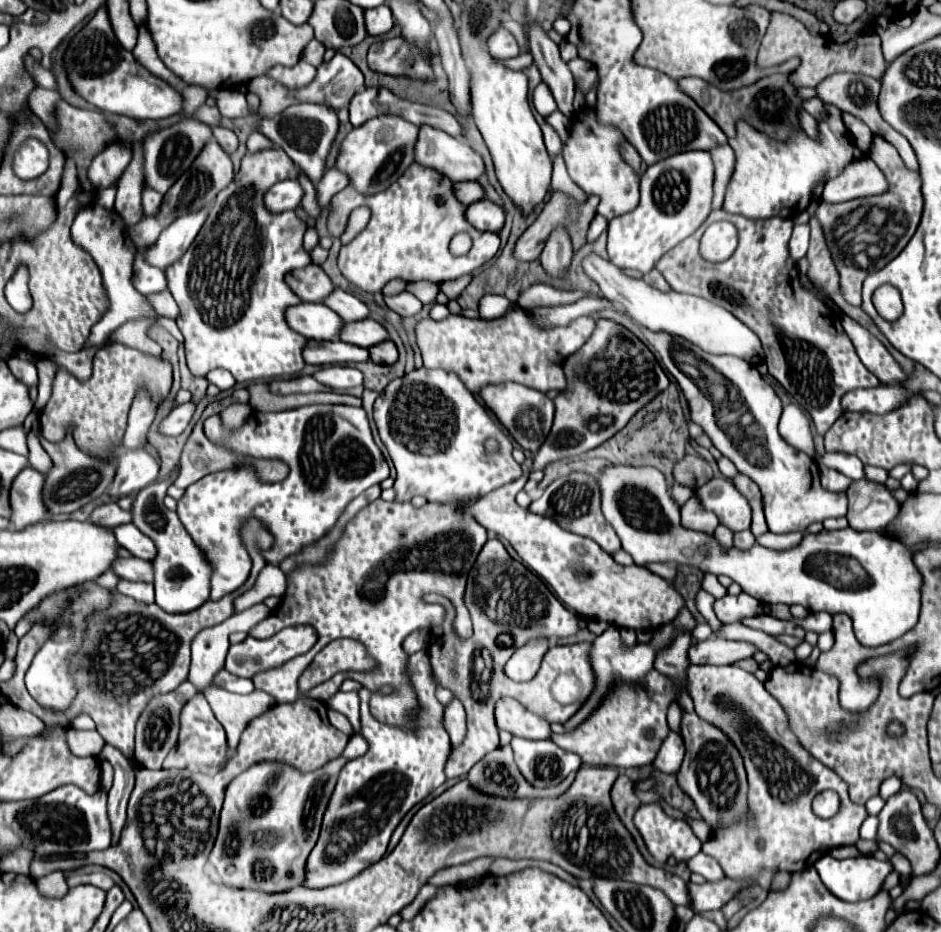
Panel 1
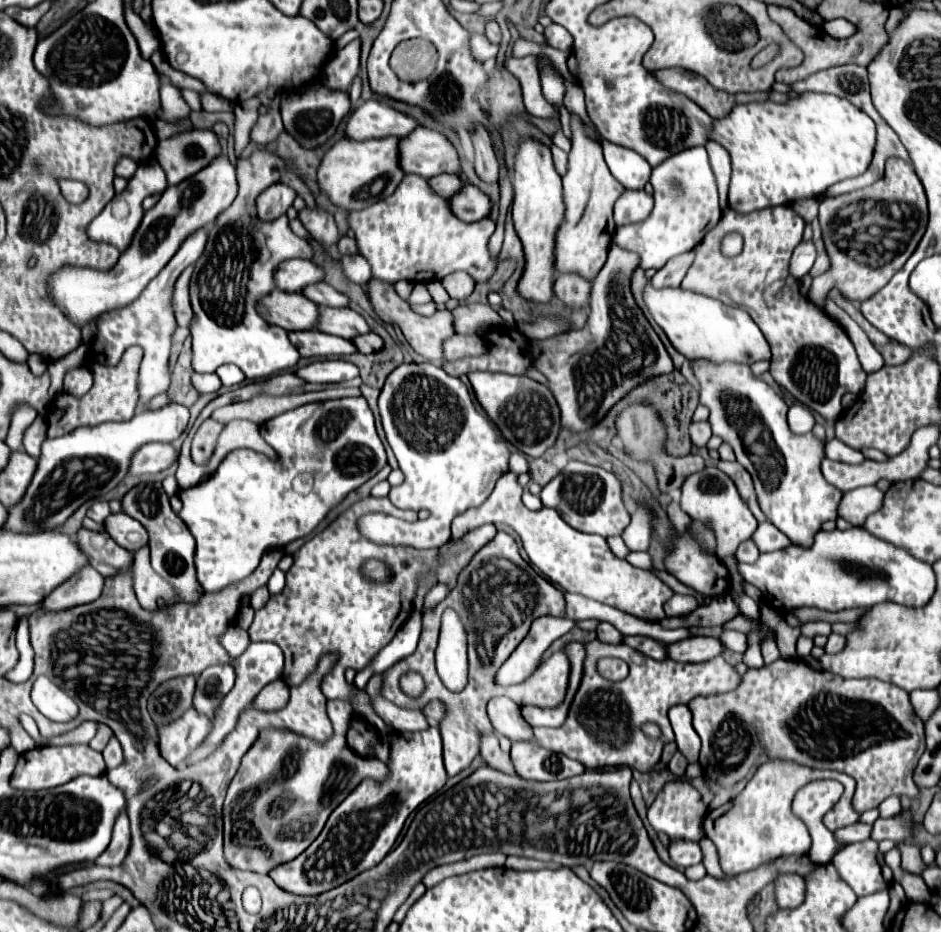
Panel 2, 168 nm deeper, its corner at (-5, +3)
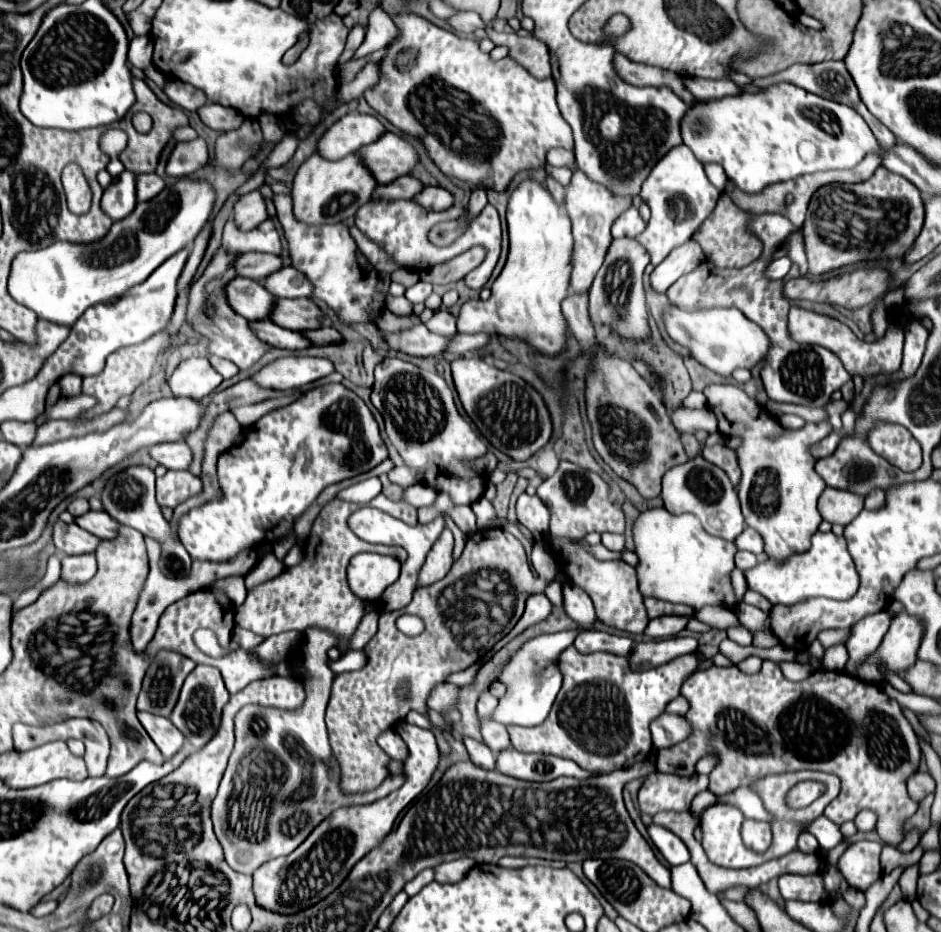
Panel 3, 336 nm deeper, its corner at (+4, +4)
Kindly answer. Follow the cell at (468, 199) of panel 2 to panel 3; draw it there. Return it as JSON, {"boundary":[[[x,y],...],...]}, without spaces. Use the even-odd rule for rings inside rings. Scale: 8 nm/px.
{"boundary":[[[424,187],[420,195],[414,197],[416,203],[420,203],[428,211],[446,211],[454,205],[454,195],[444,187]]]}

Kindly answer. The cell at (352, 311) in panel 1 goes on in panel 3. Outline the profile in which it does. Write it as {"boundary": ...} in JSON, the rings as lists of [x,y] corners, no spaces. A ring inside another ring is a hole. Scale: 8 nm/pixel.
{"boundary":[[[282,267],[276,271],[276,275],[270,275],[264,281],[264,287],[276,295],[276,297],[286,297],[286,299],[296,299],[296,297],[312,297],[314,287],[306,279],[306,275],[294,267]]]}

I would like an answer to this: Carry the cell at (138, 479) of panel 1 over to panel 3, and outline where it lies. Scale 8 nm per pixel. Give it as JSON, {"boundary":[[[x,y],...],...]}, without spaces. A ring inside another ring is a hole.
{"boundary":[[[184,441],[154,445],[148,449],[148,455],[166,469],[188,469],[192,461],[192,453]]]}

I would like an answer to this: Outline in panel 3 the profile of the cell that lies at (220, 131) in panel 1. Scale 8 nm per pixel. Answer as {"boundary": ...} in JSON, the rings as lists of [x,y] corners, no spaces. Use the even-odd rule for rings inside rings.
{"boundary":[[[208,103],[204,107],[198,109],[198,115],[202,119],[204,125],[208,125],[214,131],[230,131],[240,127],[240,123],[244,121],[244,115],[232,107],[222,107],[222,105],[214,105]]]}

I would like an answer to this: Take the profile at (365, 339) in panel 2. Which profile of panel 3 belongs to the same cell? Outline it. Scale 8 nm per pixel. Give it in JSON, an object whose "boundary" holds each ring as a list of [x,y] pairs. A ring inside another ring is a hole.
{"boundary":[[[322,327],[316,331],[306,331],[304,333],[314,345],[328,345],[328,343],[340,343],[342,335],[334,327]]]}

